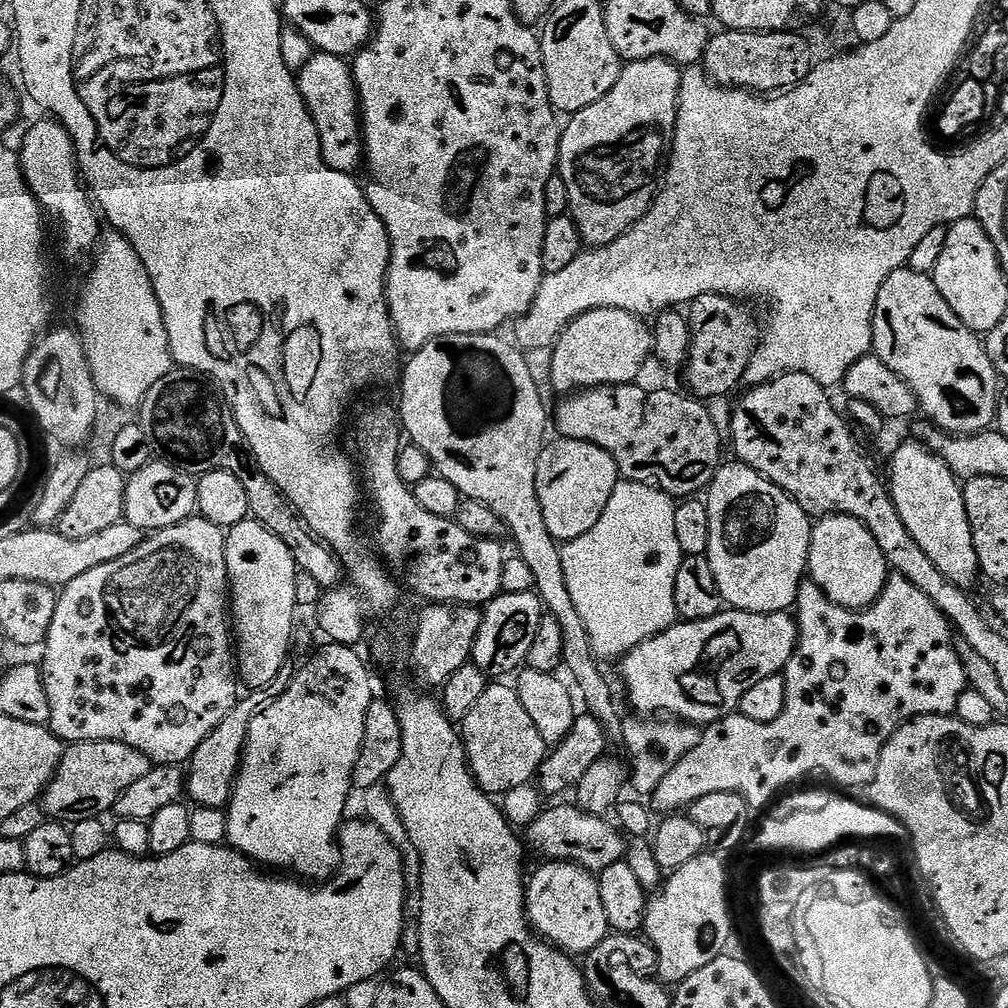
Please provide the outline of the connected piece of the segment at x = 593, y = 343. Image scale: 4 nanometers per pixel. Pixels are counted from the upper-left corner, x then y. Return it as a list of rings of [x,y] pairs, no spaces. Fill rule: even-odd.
[[[599,308],[572,320],[550,349],[552,384],[560,394],[609,384],[631,384],[653,355],[652,330],[641,317],[626,310]]]

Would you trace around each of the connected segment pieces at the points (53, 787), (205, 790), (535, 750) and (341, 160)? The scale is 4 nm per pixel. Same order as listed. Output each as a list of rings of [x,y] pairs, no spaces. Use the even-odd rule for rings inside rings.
[[[85,740],[82,744],[65,747],[62,762],[44,789],[44,815],[49,821],[59,821],[65,826],[103,817],[103,812],[111,813],[122,793],[134,786],[134,782],[138,782],[138,778],[142,778],[153,766],[146,754],[122,742]]]
[[[285,666],[268,686],[249,691],[245,700],[244,697],[237,699],[230,714],[226,714],[226,718],[222,718],[222,722],[207,736],[202,746],[194,750],[191,760],[186,765],[186,796],[193,805],[202,808],[224,808],[231,800],[232,785],[236,783],[236,774],[240,771],[240,760],[244,757],[250,722],[261,708],[274,703],[282,694],[286,694],[296,673],[295,667]]]
[[[504,682],[493,683],[486,694],[474,702],[474,710],[470,710],[468,717],[462,721],[462,739],[464,752],[468,755],[468,769],[476,785],[489,794],[503,794],[514,790],[514,786],[529,783],[539,773],[540,764],[546,755],[546,745],[542,734],[538,734],[538,726],[534,726],[534,718],[526,714],[526,706],[522,706],[515,687],[508,685],[507,688]]]
[[[317,51],[300,68],[298,73],[300,93],[308,107],[310,118],[320,135],[320,149],[326,166],[339,172],[355,173],[364,160],[364,138],[360,118],[360,95],[356,93],[356,80],[352,76],[352,65],[345,57]]]

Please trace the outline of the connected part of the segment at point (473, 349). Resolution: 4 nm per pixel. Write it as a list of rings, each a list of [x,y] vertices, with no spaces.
[[[479,332],[478,334],[458,334],[440,336],[417,352],[411,353],[412,360],[403,365],[400,384],[400,422],[407,439],[417,444],[430,458],[433,469],[446,477],[460,491],[461,497],[477,500],[484,504],[499,518],[501,525],[512,535],[516,543],[515,551],[527,562],[534,574],[534,589],[544,603],[547,615],[552,616],[562,626],[563,667],[576,679],[584,700],[588,703],[587,711],[604,728],[609,745],[616,746],[623,738],[623,724],[626,712],[620,709],[618,701],[612,697],[612,688],[604,681],[600,673],[601,665],[592,651],[592,643],[586,634],[586,626],[566,590],[566,574],[562,570],[561,545],[546,530],[546,518],[542,518],[542,506],[536,493],[536,467],[540,453],[546,447],[544,431],[550,428],[550,412],[544,409],[544,400],[540,397],[540,388],[532,377],[532,368],[523,351],[511,339],[503,340],[500,334]]]

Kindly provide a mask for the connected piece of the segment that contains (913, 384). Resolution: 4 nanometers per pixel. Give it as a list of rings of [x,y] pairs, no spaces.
[[[905,266],[894,270],[886,282],[882,282],[872,319],[872,352],[910,386],[919,411],[925,412],[929,416],[925,417],[941,432],[973,436],[993,427],[998,399],[998,377],[994,366],[986,354],[981,337],[971,332],[962,318],[950,310],[950,302],[942,298],[929,273],[915,272],[913,268]]]

